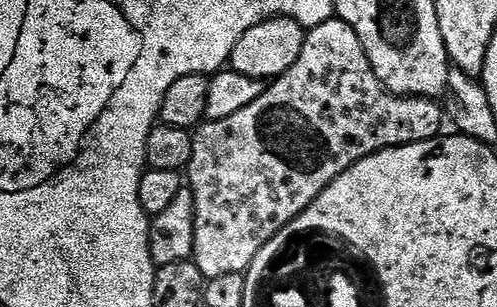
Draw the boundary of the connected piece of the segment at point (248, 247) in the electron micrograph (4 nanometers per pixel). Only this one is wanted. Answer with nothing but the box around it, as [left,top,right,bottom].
[187,17,446,279]

